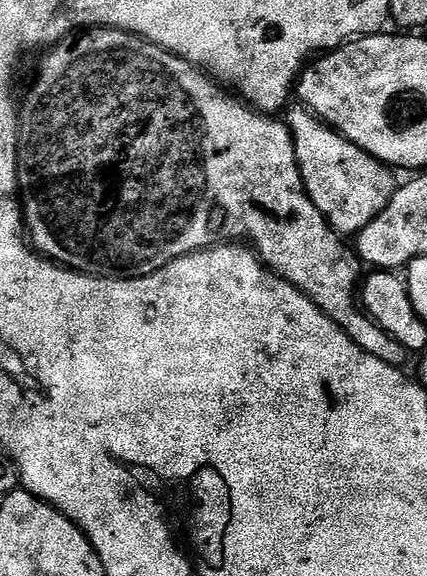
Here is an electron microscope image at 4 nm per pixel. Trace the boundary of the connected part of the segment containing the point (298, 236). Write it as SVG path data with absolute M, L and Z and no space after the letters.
M95 26L90 30L68 35L66 40L60 40L46 49L42 56L39 77L36 78L27 101L22 101L19 117L19 195L25 228L34 251L55 261L64 269L72 268L87 278L136 280L161 270L161 266L177 258L199 252L202 248L213 248L217 244L228 242L246 242L275 275L293 285L298 292L305 293L330 320L337 322L337 326L345 330L345 334L349 334L353 343L361 346L361 350L373 354L373 358L381 358L381 362L386 364L399 366L404 363L403 347L367 315L357 303L356 297L354 300L349 293L339 292L339 276L357 275L361 261L354 247L349 246L348 241L331 227L321 210L313 206L309 194L303 188L291 130L282 119L264 114L248 106L242 99L228 94L206 72L187 60L182 60L180 56L174 56L160 45L150 44L137 34L118 32L113 26Z

